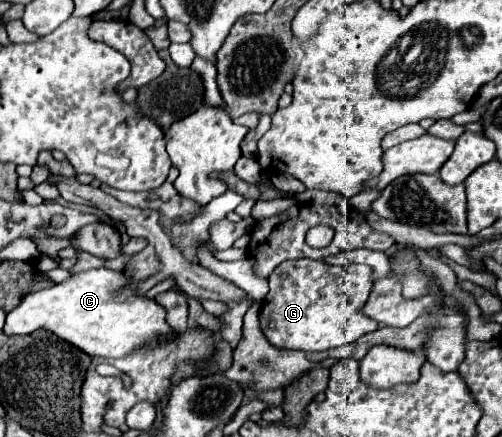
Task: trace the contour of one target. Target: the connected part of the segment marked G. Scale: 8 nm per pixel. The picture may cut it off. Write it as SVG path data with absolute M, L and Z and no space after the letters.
M310 258L286 260L270 274L270 292L262 300L260 326L264 336L276 348L294 350L328 350L380 328L366 314L360 314L360 306L372 292L374 278L372 268L364 264L352 266L330 266L324 260L316 262Z

